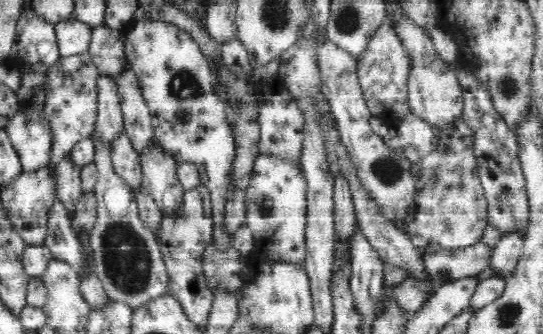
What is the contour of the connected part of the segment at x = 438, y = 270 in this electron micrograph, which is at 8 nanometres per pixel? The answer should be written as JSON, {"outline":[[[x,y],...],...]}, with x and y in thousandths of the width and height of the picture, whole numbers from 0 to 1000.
{"outline":[[[890,722],[864,743],[843,743],[840,751],[812,751],[781,763],[781,802],[788,835],[805,856],[853,829],[875,829],[902,799],[902,743]]]}

